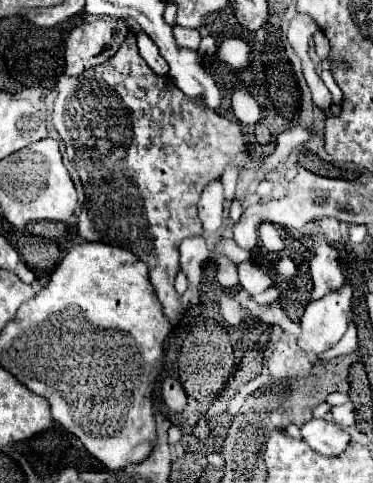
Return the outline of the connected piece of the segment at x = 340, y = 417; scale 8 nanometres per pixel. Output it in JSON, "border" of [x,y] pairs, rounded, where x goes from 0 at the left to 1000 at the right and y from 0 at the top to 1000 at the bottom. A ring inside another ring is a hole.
{"border":[[[933,832],[933,836],[917,836],[917,841],[895,841],[890,845],[890,870],[917,882],[917,886],[938,886],[949,882],[954,865],[949,865],[949,836]]]}

